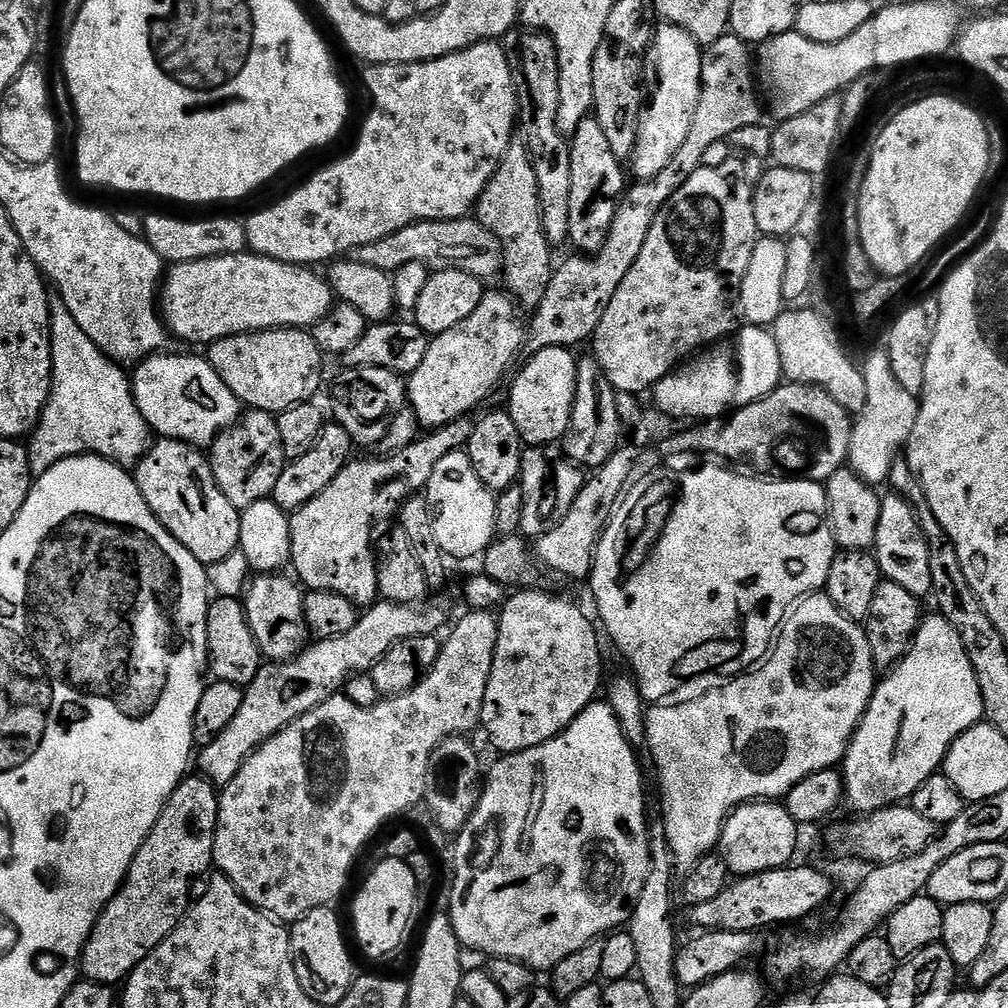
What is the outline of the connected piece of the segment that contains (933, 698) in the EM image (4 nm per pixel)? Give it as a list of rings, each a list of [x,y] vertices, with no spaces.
[[[939,614],[925,615],[912,645],[888,676],[877,683],[872,701],[868,703],[866,714],[856,733],[844,752],[842,775],[844,795],[847,807],[852,807],[856,814],[876,812],[879,808],[891,808],[892,805],[907,801],[936,772],[941,771],[948,747],[966,730],[985,719],[982,694],[978,690],[978,678],[970,658],[966,658],[966,646],[958,638],[958,630],[946,622]]]

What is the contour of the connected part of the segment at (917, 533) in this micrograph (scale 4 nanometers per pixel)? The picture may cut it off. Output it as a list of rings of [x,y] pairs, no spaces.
[[[888,494],[880,501],[874,555],[883,579],[898,582],[902,590],[910,590],[910,594],[915,596],[931,597],[930,546],[926,542],[926,534],[922,534],[922,526],[918,522],[916,512],[910,502],[906,502],[901,496]]]

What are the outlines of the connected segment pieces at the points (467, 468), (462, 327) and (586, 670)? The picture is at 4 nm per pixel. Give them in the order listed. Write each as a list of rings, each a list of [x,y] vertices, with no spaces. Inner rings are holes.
[[[457,450],[446,454],[446,458],[434,466],[434,474],[430,474],[428,479],[426,495],[428,505],[432,508],[434,538],[438,538],[438,546],[445,557],[457,556],[460,560],[468,560],[471,556],[483,557],[484,551],[498,536],[496,496],[482,482],[482,478],[478,478],[467,451]]]
[[[485,291],[474,314],[458,322],[450,330],[431,337],[426,358],[412,375],[407,377],[407,403],[418,418],[421,429],[444,428],[450,422],[463,420],[496,387],[508,372],[512,359],[524,347],[526,324],[520,321],[521,309],[507,291]]]
[[[516,590],[513,592],[516,592],[507,597],[505,599],[502,607],[499,609],[498,612],[498,619],[500,621],[500,625],[498,626],[498,646],[494,650],[494,666],[490,670],[490,682],[486,686],[486,698],[482,702],[482,714],[480,715],[480,722],[482,725],[482,732],[485,732],[486,735],[488,735],[488,740],[490,743],[493,744],[494,747],[497,748],[497,753],[500,754],[511,754],[514,752],[521,752],[522,750],[526,750],[527,748],[533,748],[534,746],[538,746],[542,742],[546,742],[550,738],[554,738],[556,735],[558,735],[559,732],[562,730],[566,730],[570,726],[570,722],[574,722],[574,718],[578,718],[578,714],[582,714],[582,710],[586,710],[586,706],[588,704],[593,703],[597,699],[596,691],[600,688],[600,640],[598,637],[596,637],[596,628],[597,625],[594,623],[592,625],[592,620],[590,617],[587,616],[586,613],[583,612],[582,609],[579,608],[576,604],[571,604],[568,600],[563,600],[560,596],[551,596],[548,592],[532,592],[536,590]]]

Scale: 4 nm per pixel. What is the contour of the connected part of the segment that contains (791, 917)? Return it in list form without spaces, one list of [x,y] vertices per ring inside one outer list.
[[[775,868],[769,872],[759,872],[753,876],[739,877],[729,883],[727,888],[718,894],[718,898],[710,898],[710,902],[691,905],[692,920],[700,930],[742,930],[743,932],[760,932],[771,924],[792,924],[795,920],[804,920],[811,912],[816,912],[832,896],[832,880],[824,872],[816,868]]]

